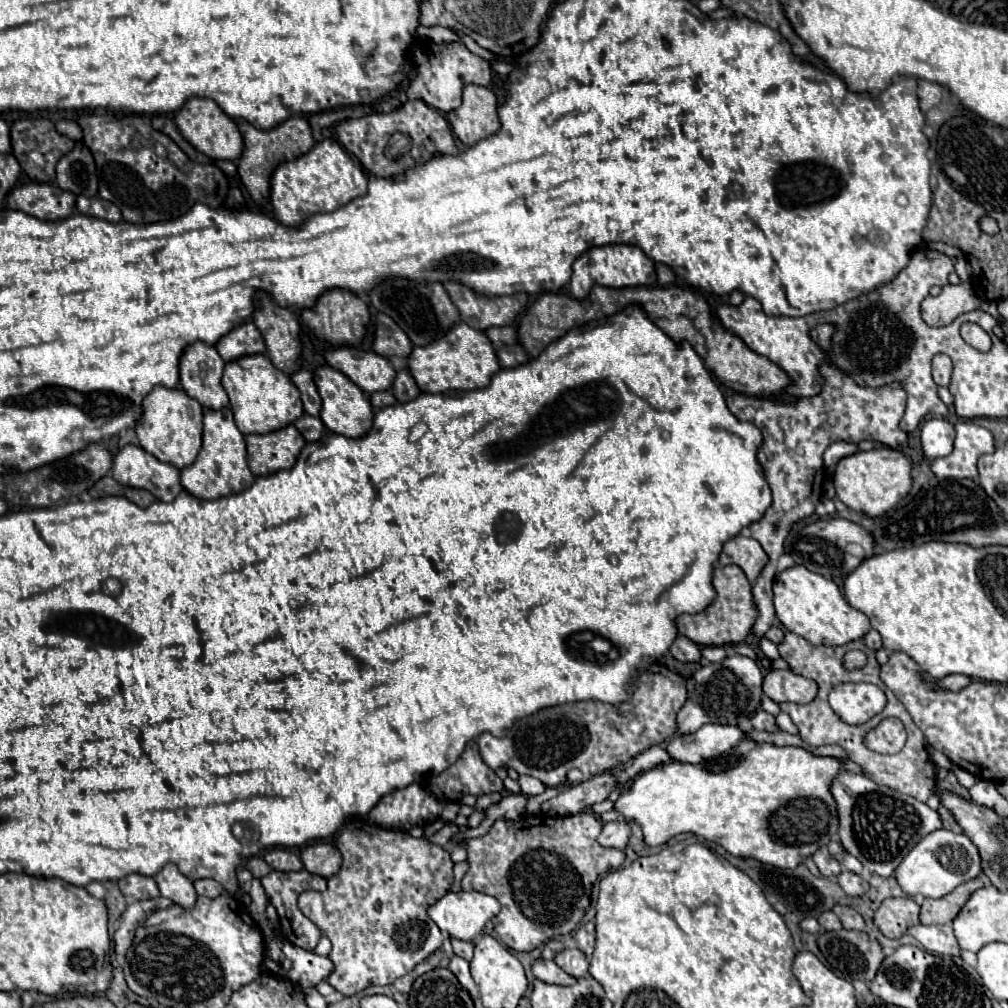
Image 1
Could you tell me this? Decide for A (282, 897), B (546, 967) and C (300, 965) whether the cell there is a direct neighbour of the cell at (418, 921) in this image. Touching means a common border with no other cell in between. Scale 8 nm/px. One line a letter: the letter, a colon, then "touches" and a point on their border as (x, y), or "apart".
A: touches (304, 914)
B: apart
C: touches (332, 969)

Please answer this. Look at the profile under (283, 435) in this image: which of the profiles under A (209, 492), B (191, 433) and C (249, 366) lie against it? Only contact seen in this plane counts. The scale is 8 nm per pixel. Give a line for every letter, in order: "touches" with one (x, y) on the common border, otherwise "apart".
A: touches (246, 458)
B: apart
C: touches (270, 431)

